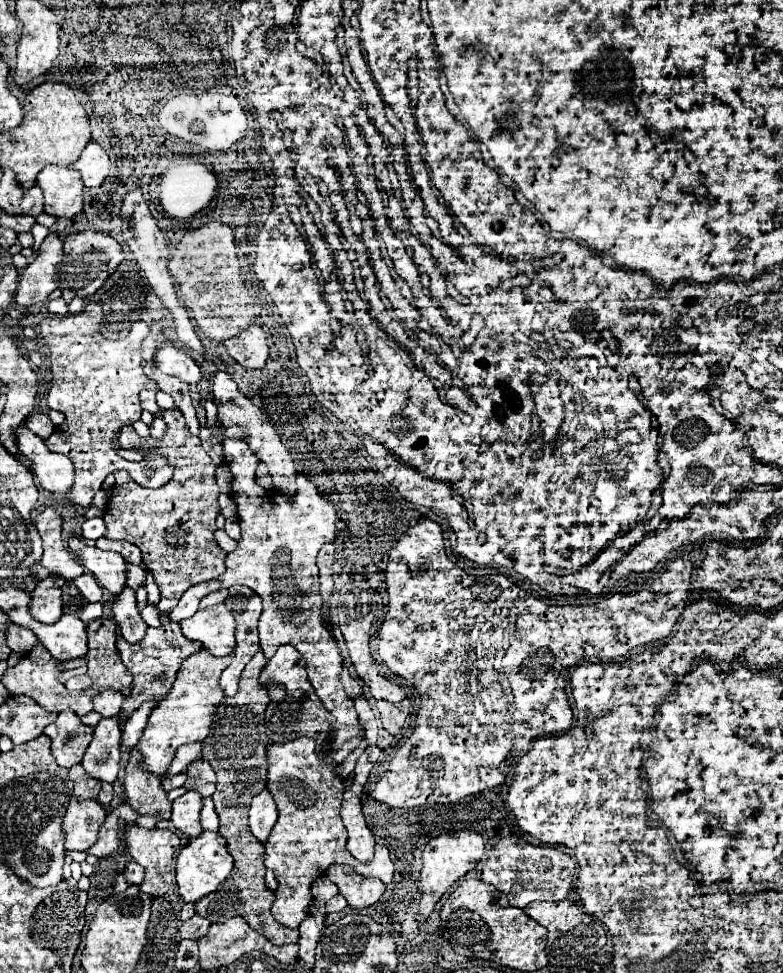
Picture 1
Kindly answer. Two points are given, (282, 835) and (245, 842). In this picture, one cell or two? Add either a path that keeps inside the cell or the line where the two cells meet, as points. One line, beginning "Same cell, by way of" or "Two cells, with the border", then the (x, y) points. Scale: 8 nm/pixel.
Two cells, with the border (264, 843), (264, 847), (266, 850), (264, 863), (266, 869)

